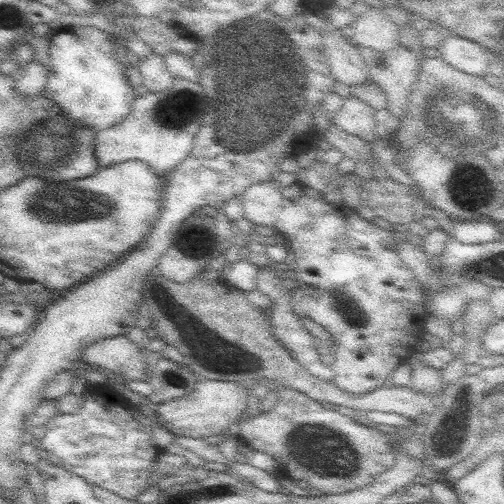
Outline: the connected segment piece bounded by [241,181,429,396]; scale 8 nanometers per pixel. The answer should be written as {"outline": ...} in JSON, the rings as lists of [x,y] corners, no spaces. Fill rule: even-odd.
{"outline":[[[278,181],[250,186],[241,199],[244,221],[273,228],[284,236],[288,249],[294,252],[296,260],[291,272],[294,272],[292,278],[298,282],[295,288],[300,290],[291,298],[294,312],[332,333],[336,348],[327,353],[327,359],[334,371],[333,383],[354,396],[364,396],[389,384],[394,370],[420,349],[423,336],[427,334],[425,324],[429,317],[423,288],[404,262],[405,246],[394,239],[394,229],[382,229],[376,226],[372,216],[361,210],[344,204],[332,205],[324,198],[285,198]]]}

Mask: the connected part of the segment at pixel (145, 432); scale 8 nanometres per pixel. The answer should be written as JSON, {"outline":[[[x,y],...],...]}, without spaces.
{"outline":[[[109,384],[88,387],[81,394],[82,402],[74,412],[56,413],[44,426],[45,436],[38,443],[47,451],[49,460],[56,466],[84,478],[91,485],[98,485],[122,498],[136,500],[154,482],[152,470],[160,448],[154,442],[152,425],[142,425],[132,417],[132,404]]]}

